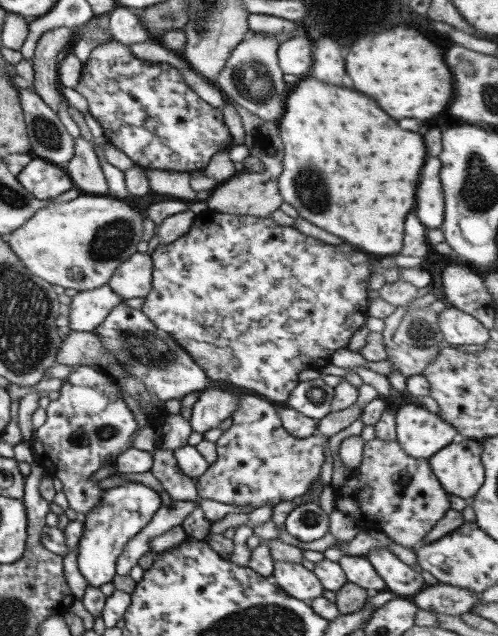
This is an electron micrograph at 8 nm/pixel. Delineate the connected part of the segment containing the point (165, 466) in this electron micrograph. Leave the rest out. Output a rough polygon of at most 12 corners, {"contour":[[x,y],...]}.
{"contour":[[153,451],[151,472],[172,501],[199,499],[175,451]]}

